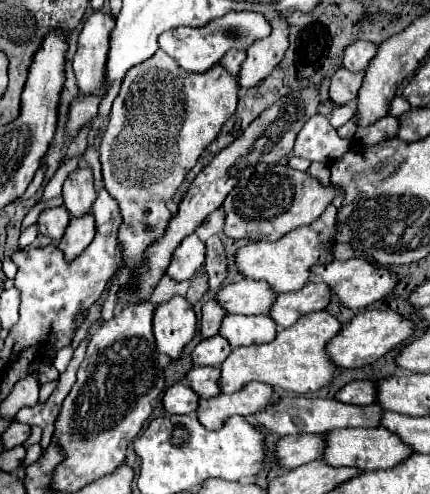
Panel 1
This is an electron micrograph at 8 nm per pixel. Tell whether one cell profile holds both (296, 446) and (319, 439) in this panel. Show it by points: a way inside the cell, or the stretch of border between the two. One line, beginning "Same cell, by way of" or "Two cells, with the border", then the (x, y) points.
Same cell, by way of (307, 446)

